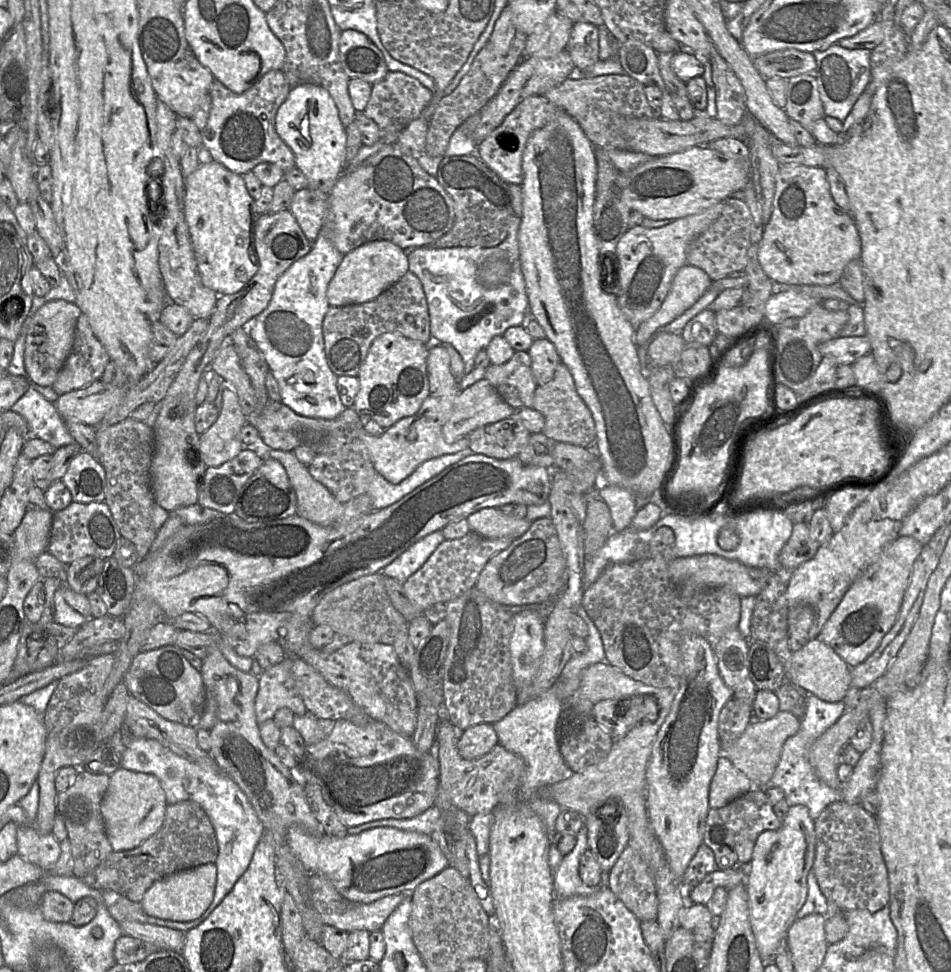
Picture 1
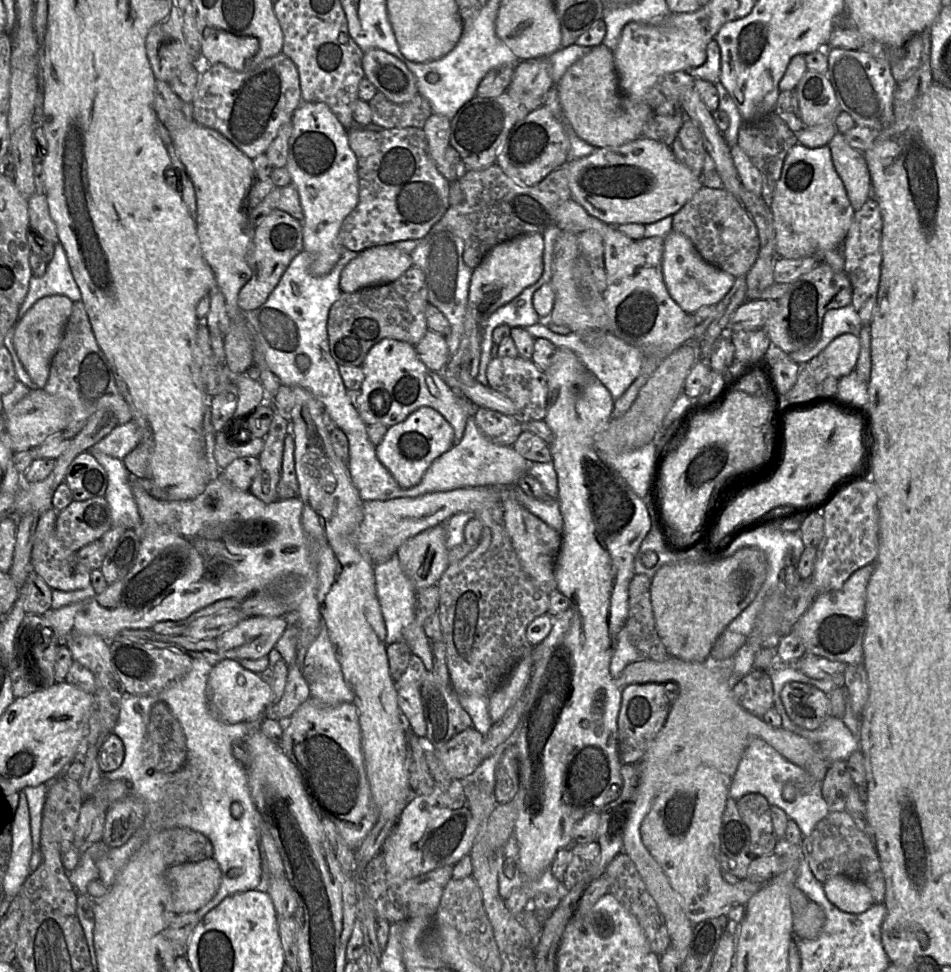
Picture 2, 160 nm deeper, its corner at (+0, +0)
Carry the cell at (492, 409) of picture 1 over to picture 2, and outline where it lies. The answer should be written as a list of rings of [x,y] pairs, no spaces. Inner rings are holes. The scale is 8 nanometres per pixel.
[[[383,339],[367,353],[363,364],[364,380],[358,400],[358,414],[369,426],[382,424],[387,427],[404,421],[420,407],[430,407],[438,411],[452,426],[454,444],[464,435],[467,420],[474,416],[476,407],[451,389],[443,380],[442,374],[429,370],[417,356],[414,345],[395,339]]]

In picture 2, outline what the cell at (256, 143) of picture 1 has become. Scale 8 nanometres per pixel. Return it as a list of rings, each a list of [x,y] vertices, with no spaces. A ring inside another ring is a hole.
[[[282,52],[243,71],[228,68],[222,63],[201,66],[199,81],[192,101],[193,118],[198,124],[221,133],[250,159],[266,153],[279,128],[292,122],[292,115],[302,103],[299,74],[293,61]]]

